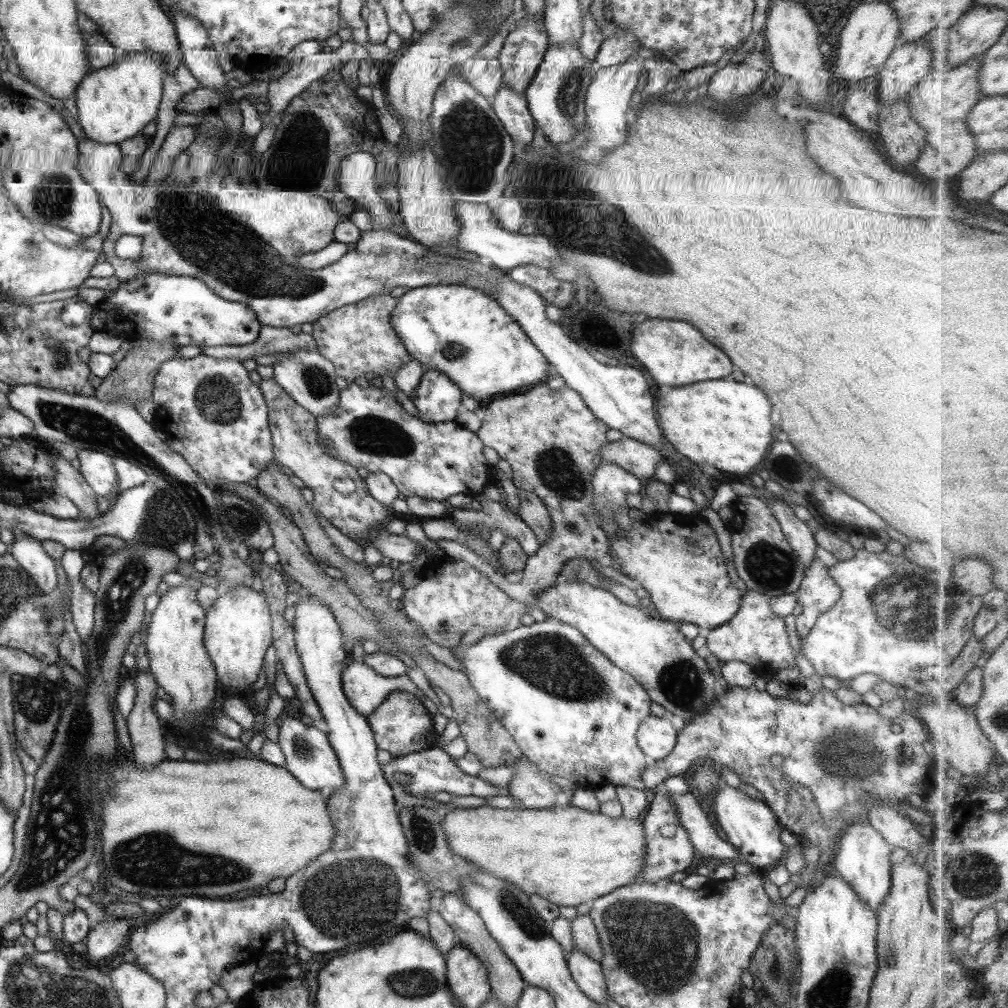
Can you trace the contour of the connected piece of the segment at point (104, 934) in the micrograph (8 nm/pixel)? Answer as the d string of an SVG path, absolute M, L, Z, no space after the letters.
M123 917L116 921L95 924L89 930L86 938L88 949L88 962L92 960L106 959L110 954L128 938L134 918Z

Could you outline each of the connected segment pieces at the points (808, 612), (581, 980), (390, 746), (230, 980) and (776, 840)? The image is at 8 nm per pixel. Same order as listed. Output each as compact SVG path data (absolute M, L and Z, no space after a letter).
M818 557L807 566L804 578L795 592L803 608L796 618L796 631L800 638L808 637L819 617L832 609L841 597L841 588L830 576L829 568Z
M573 946L572 954L568 958L568 966L573 981L583 993L598 1004L606 1004L607 984L601 964Z
M392 692L384 702L367 716L379 750L390 752L392 757L406 756L414 752L435 748L438 734L434 730L433 715L423 705L423 702L410 692Z
M256 960L241 964L228 972L224 972L218 985L227 992L228 1000L239 1003L255 987L255 981L252 977L257 970L260 968L257 966Z
M723 783L713 796L713 810L727 841L737 848L740 861L750 863L757 870L783 862L789 850L780 841L780 831L783 828L764 801L755 800L744 791Z

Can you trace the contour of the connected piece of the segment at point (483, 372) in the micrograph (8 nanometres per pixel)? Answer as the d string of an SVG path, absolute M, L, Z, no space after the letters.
M438 284L410 289L398 299L391 323L411 358L420 361L424 370L444 373L479 402L493 394L540 384L548 376L549 362L522 327L497 300L475 288Z

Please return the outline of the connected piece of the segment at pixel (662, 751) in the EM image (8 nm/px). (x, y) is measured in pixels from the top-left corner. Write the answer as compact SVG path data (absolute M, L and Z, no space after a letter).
M650 715L638 727L638 747L654 762L662 761L677 744L677 732L668 719Z

